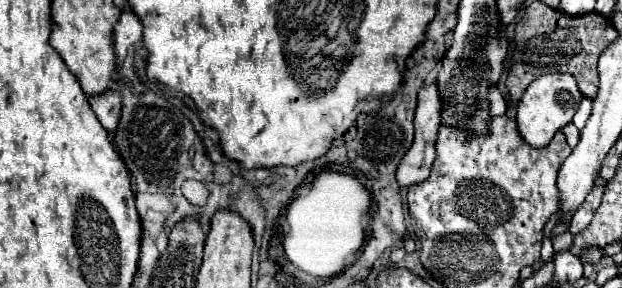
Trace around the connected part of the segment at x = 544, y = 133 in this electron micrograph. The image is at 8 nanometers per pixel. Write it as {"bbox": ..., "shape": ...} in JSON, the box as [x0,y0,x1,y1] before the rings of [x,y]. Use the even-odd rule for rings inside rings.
{"bbox":[517,73,583,149],"shape":[[[553,73],[535,79],[523,93],[521,101],[517,103],[517,129],[523,141],[533,149],[543,149],[549,145],[553,135],[571,123],[583,95],[577,87],[577,81],[569,73]]]}

